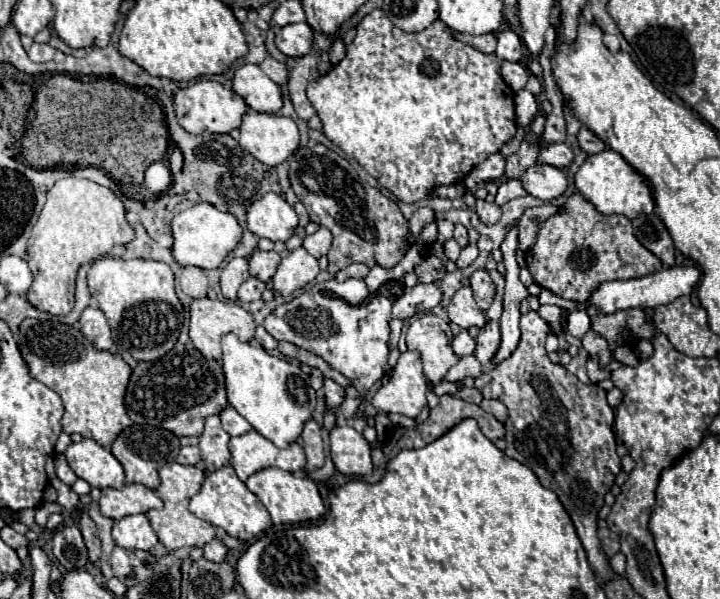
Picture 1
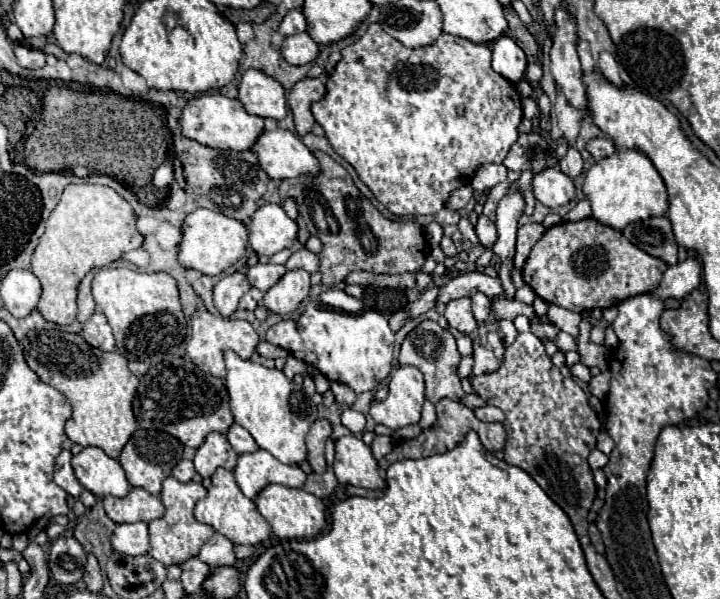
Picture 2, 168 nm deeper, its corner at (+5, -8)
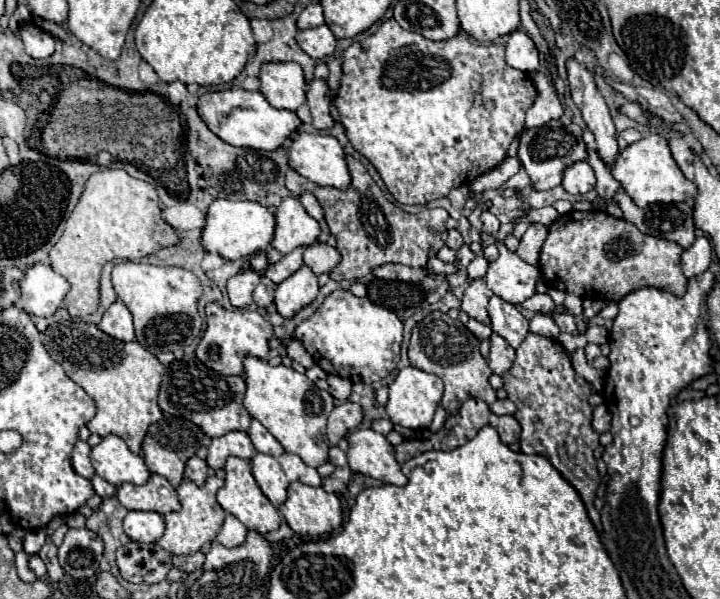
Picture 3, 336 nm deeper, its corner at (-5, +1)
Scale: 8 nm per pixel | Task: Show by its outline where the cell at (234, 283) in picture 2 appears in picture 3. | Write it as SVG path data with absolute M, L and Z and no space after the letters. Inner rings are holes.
M252 268L238 272L228 280L228 296L232 306L236 308L246 308L252 304L252 292L258 286L260 274L254 272Z

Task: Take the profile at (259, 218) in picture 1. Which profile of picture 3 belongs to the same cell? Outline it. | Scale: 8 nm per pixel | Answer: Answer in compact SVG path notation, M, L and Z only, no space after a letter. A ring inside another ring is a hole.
M288 196L276 210L276 232L272 246L280 254L288 254L294 248L310 246L320 234L320 224L308 216L298 198Z

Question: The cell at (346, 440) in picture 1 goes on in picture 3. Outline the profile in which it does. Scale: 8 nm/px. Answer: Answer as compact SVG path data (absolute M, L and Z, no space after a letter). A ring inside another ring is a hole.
M354 430L348 436L348 462L352 472L372 476L386 484L404 486L408 480L392 456L392 444L374 430Z

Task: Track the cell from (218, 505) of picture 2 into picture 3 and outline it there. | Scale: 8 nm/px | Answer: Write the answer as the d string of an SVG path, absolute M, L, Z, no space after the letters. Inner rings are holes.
M230 456L230 458L226 460L224 470L226 470L226 480L224 480L226 484L224 484L224 488L218 492L218 504L220 504L228 514L236 516L246 528L254 528L254 530L258 530L258 532L262 532L262 534L272 532L272 530L278 530L278 526L280 526L280 522L282 522L282 516L280 516L278 508L274 508L274 506L270 504L270 500L262 494L260 486L256 484L256 480L254 480L254 476L252 476L252 466L250 466L250 462L248 462L248 460L242 460L242 458Z

